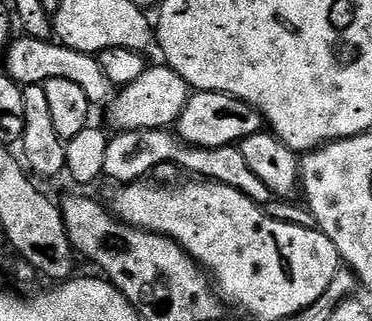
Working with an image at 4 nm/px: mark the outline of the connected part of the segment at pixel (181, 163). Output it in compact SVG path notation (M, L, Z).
M136 129L114 134L108 143L103 175L111 178L116 184L133 184L146 178L156 167L172 163L185 170L189 175L210 181L223 183L243 191L253 203L262 207L274 200L274 195L265 183L256 178L251 167L244 161L243 153L238 146L224 145L222 148L195 148L181 140L174 132L166 129Z

